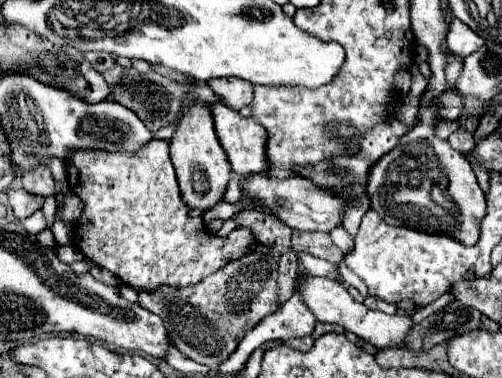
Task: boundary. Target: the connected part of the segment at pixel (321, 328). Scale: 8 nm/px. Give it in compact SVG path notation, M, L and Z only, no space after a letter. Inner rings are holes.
M317 322L312 337L318 339L320 336L328 332L344 333L345 329L337 324Z

